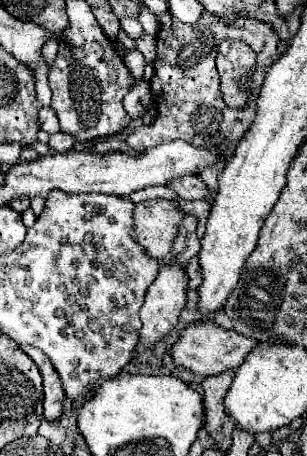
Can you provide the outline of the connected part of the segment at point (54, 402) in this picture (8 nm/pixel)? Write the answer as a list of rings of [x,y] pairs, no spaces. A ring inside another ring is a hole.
[[[22,344],[20,346],[38,366],[38,370],[42,372],[44,378],[44,418],[46,420],[58,420],[62,414],[62,402],[64,402],[64,390],[58,378],[58,372],[52,368],[52,362],[48,360],[48,356],[44,356],[44,352],[40,352],[38,348],[32,348],[30,344]]]

